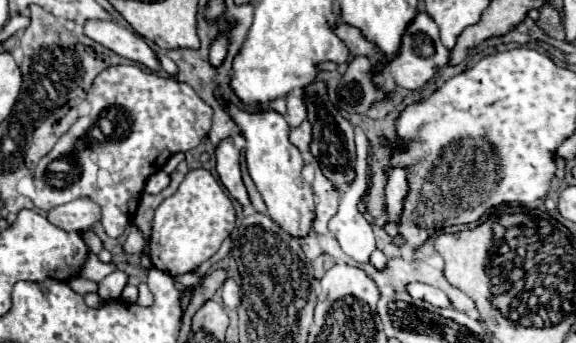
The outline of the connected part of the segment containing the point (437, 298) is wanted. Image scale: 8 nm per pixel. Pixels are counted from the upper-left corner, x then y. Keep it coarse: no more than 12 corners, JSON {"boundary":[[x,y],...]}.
{"boundary":[[409,284],[413,298],[439,308],[451,308],[451,300],[439,288]]}

